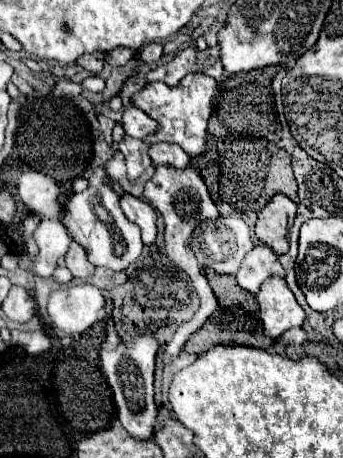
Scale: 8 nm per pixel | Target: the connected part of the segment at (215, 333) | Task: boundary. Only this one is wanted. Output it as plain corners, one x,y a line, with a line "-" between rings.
218,309
202,329
198,329
184,349
188,353
204,353
218,343
228,345
250,345
258,349
268,349
274,339
262,333
262,321
242,309

